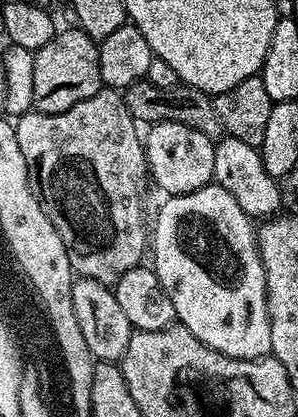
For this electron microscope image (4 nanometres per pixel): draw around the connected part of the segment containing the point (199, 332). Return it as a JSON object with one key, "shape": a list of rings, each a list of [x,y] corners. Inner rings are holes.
{"shape":[[[213,183],[200,187],[191,193],[180,195],[179,197],[167,196],[165,200],[166,202],[158,209],[158,218],[155,221],[153,218],[152,221],[152,253],[154,249],[152,268],[154,274],[160,279],[164,291],[168,291],[168,299],[172,299],[175,318],[177,318],[185,329],[192,331],[192,335],[196,335],[196,339],[200,339],[200,343],[212,347],[212,351],[216,351],[217,353],[223,353],[229,357],[244,359],[245,361],[271,356],[272,327],[268,319],[266,276],[264,275],[264,263],[260,259],[260,251],[258,250],[258,234],[256,232],[255,222],[242,210],[240,203],[236,203],[236,199],[232,199],[232,195],[228,195],[228,191],[224,191],[224,187]]]}

